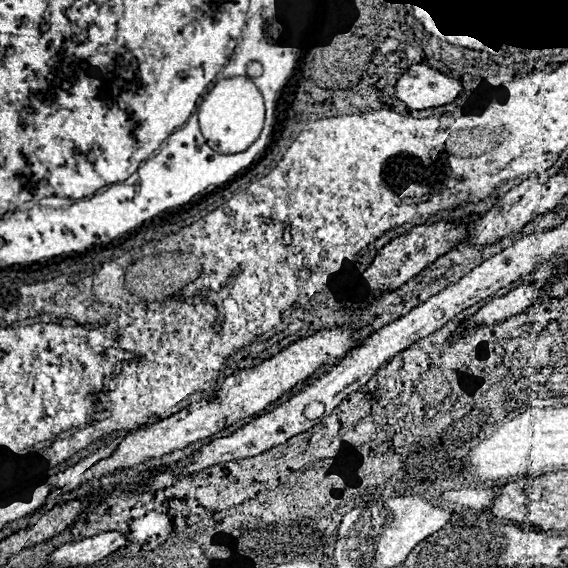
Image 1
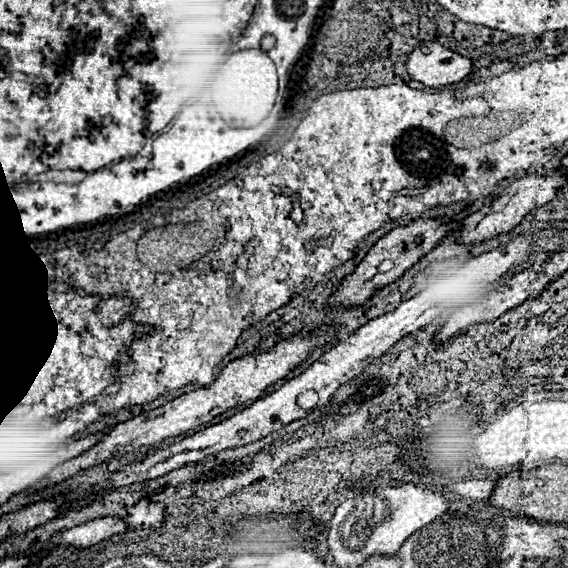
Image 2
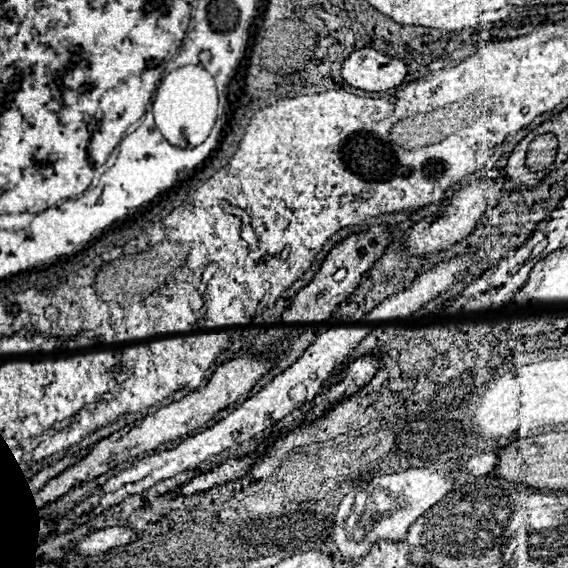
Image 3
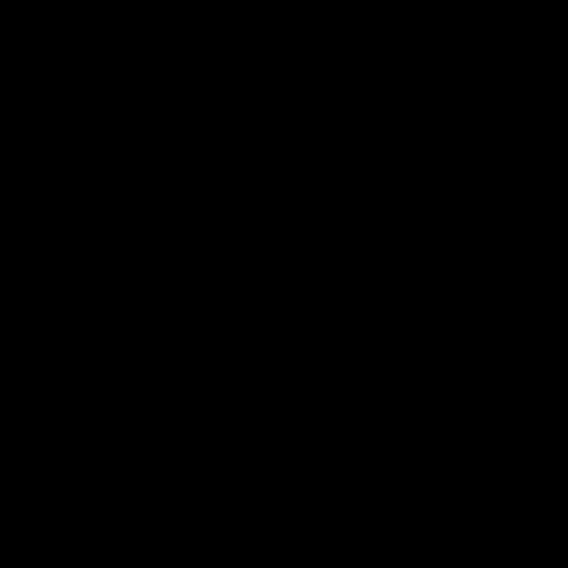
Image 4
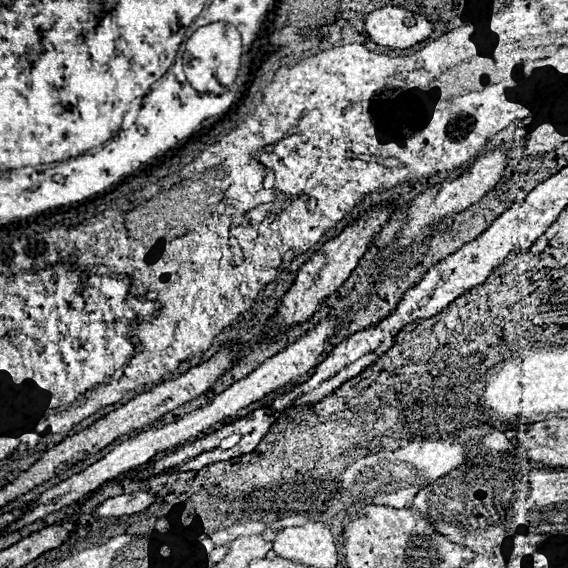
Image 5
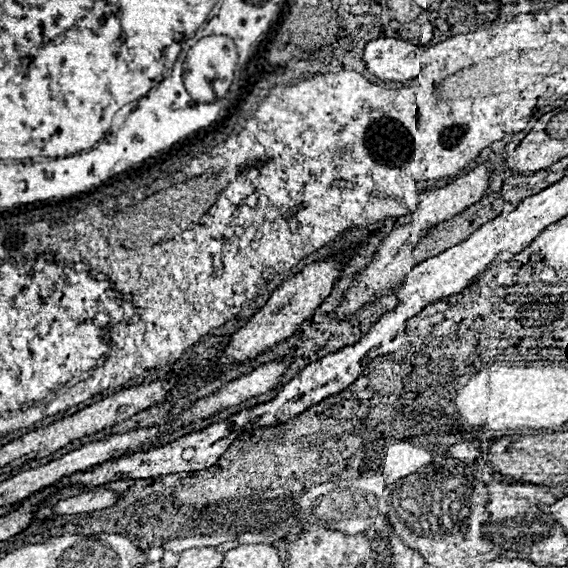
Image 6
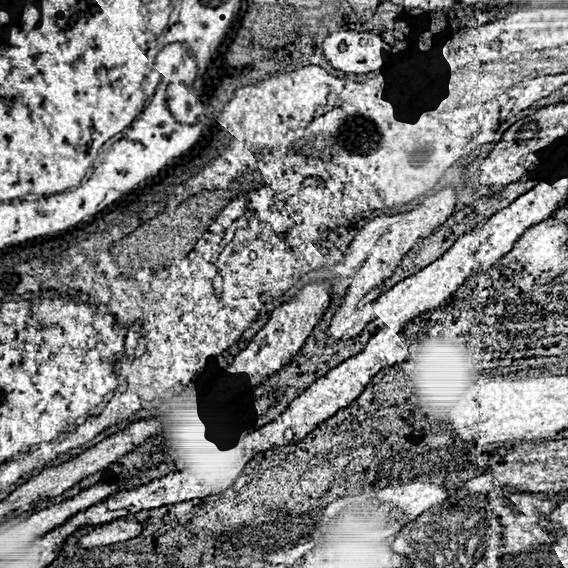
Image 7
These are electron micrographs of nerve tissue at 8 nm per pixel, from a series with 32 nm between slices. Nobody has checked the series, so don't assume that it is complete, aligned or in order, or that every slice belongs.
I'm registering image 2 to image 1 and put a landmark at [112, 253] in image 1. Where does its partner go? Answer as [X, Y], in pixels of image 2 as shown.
[124, 224]

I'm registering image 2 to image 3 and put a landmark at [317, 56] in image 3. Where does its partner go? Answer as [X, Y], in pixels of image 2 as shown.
[379, 48]

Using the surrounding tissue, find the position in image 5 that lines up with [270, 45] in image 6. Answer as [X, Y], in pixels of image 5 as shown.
[269, 28]

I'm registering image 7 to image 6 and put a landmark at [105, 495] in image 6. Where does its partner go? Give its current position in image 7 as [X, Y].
[122, 527]

